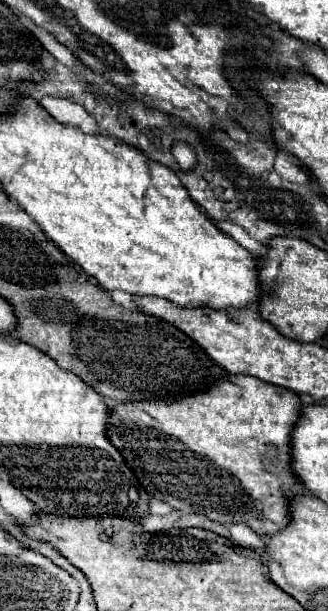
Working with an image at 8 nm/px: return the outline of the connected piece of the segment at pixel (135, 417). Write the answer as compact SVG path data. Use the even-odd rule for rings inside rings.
M227 373L221 379L215 379L215 383L211 383L211 387L207 387L205 391L189 393L189 395L183 395L183 397L177 397L177 399L147 399L147 401L109 403L107 437L121 451L123 459L133 469L137 479L145 485L145 491L151 497L157 497L157 499L169 503L173 509L191 507L191 513L203 513L209 519L219 521L219 523L247 523L257 533L273 533L273 531L279 531L283 527L259 527L259 515L267 515L267 521L285 521L287 499L289 499L289 495L299 491L299 481L291 473L291 461L289 461L289 433L291 433L291 429L293 429L293 425L299 417L299 409L301 409L301 401L289 389L265 383L265 381L261 381L257 377L251 377L251 375L231 375L231 373ZM181 443L191 453L181 453Z

